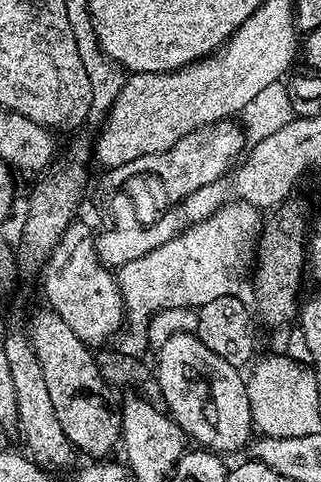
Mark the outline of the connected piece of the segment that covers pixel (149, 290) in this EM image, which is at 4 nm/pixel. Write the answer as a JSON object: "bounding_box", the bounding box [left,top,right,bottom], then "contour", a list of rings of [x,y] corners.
{"bounding_box":[115,201,263,359],"contour":[[[230,201],[202,222],[188,225],[169,243],[120,266],[115,277],[125,301],[127,325],[116,339],[116,349],[128,357],[140,359],[142,353],[150,349],[149,322],[160,310],[200,308],[219,297],[248,295],[250,279],[240,278],[237,270],[249,270],[254,261],[259,231],[263,226],[260,216],[251,203]]]}

